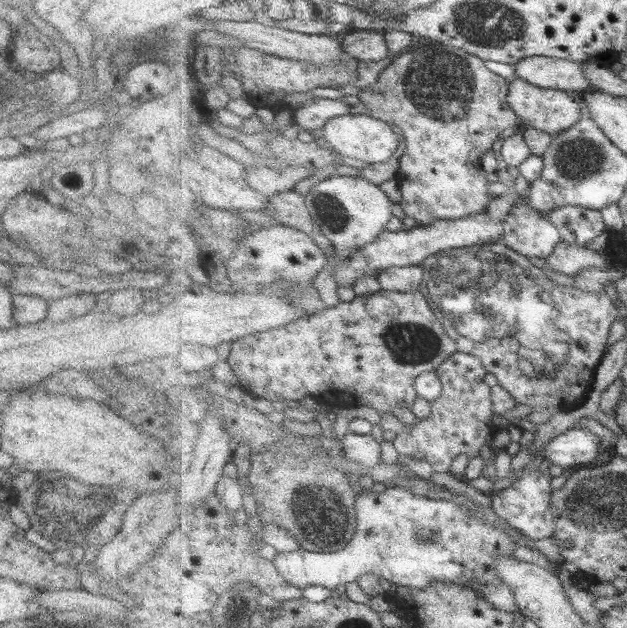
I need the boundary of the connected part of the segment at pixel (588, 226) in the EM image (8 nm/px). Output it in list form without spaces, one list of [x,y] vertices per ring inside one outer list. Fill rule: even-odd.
[[[564,206],[560,209],[556,208],[548,216],[570,244],[586,246],[604,232],[609,232],[602,212],[585,207]]]

